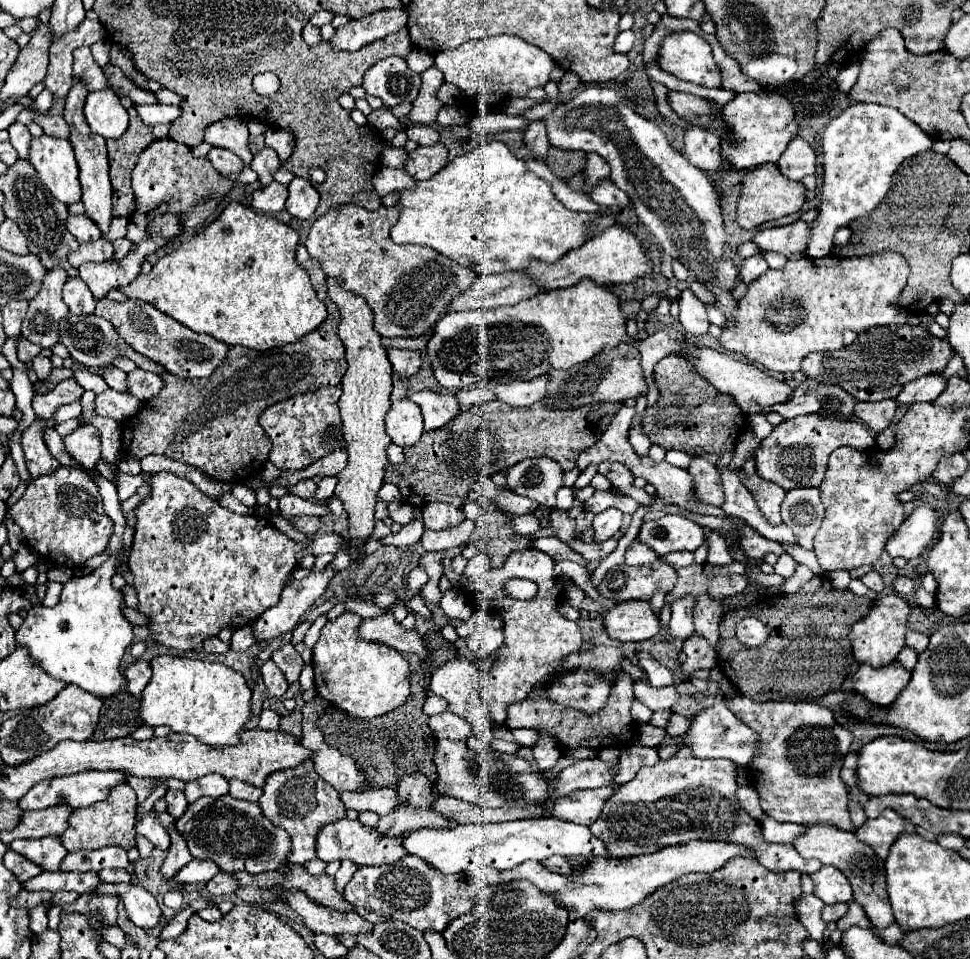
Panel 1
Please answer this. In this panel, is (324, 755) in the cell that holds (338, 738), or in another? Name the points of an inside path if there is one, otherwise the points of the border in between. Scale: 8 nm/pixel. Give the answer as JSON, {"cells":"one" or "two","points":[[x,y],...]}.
{"cells":"two","points":[[330,705],[316,723],[318,731],[322,733],[324,741],[329,746],[336,748],[341,754],[355,759],[356,765],[366,774],[366,789]]}

